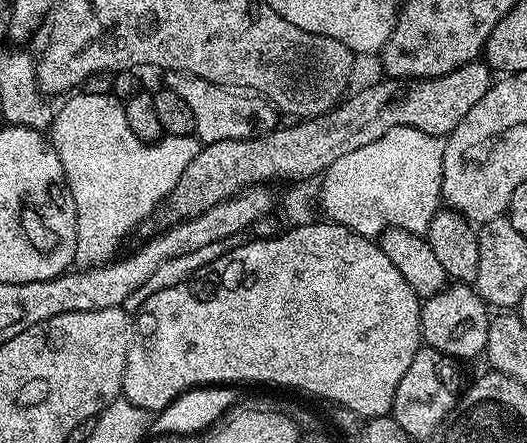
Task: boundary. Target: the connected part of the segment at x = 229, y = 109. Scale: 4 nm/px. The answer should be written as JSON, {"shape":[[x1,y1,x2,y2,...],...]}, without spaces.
{"shape":[[170,73,165,76,165,86,181,97,192,108,192,114,196,120,194,135,203,144,215,143,216,141,232,141,233,139,253,139,255,135,265,135,267,131,275,130,279,126,279,112,269,99,245,88,230,87,227,83,213,83,207,79,201,79,195,75]]}

